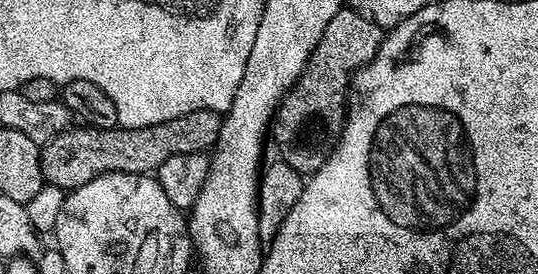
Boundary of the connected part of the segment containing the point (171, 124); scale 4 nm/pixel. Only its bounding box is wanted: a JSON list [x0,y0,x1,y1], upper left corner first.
[41,110,223,190]

